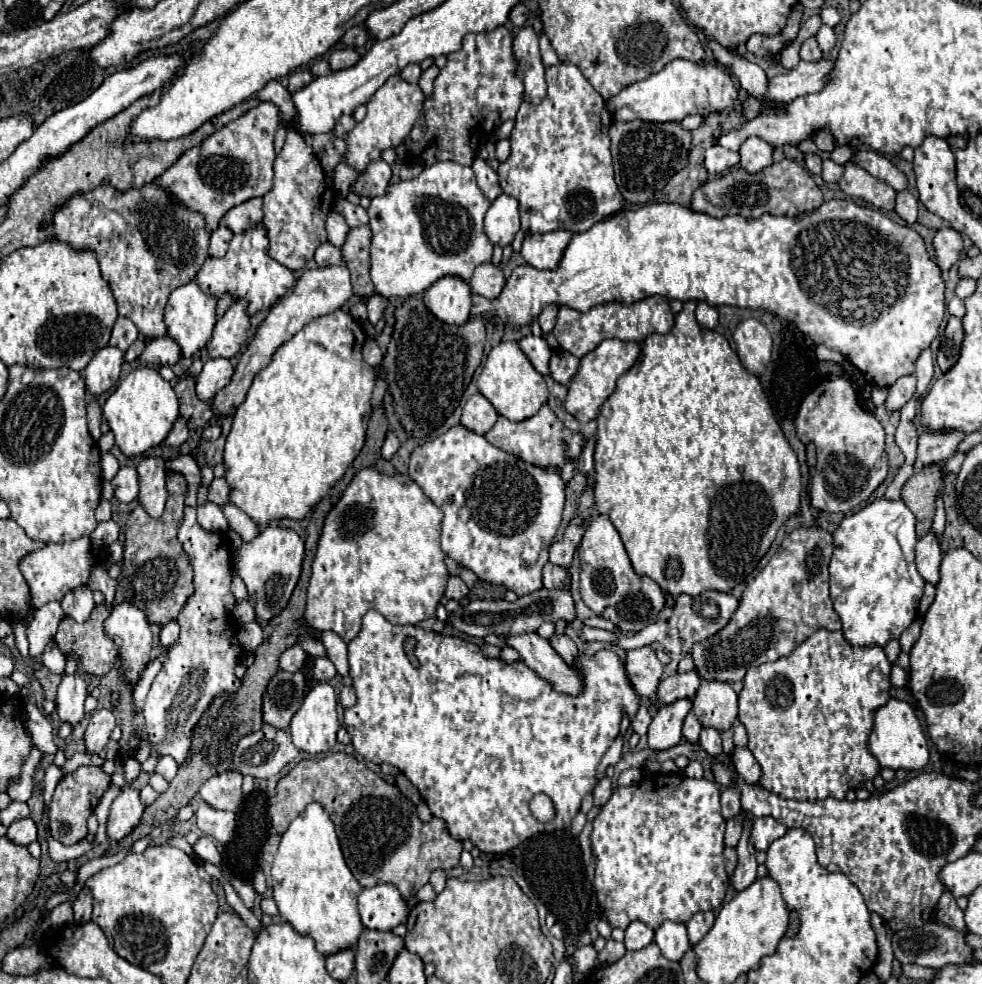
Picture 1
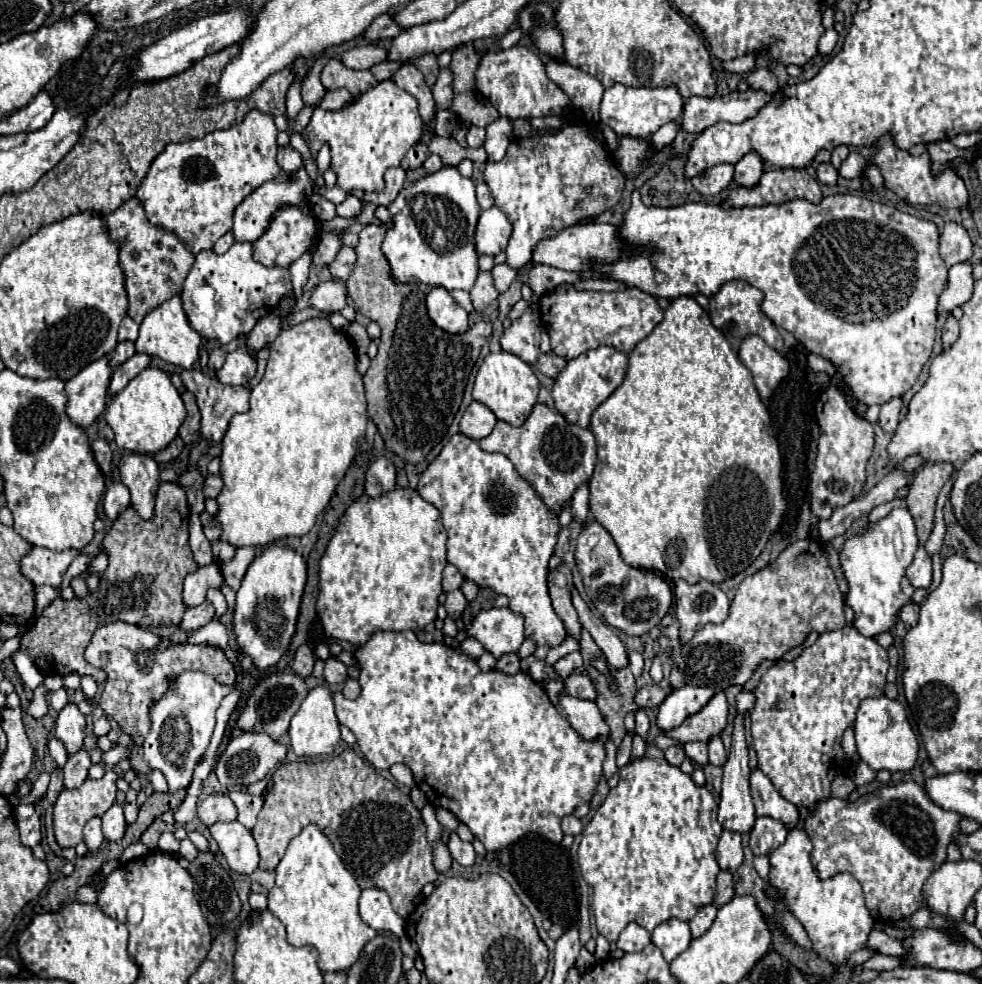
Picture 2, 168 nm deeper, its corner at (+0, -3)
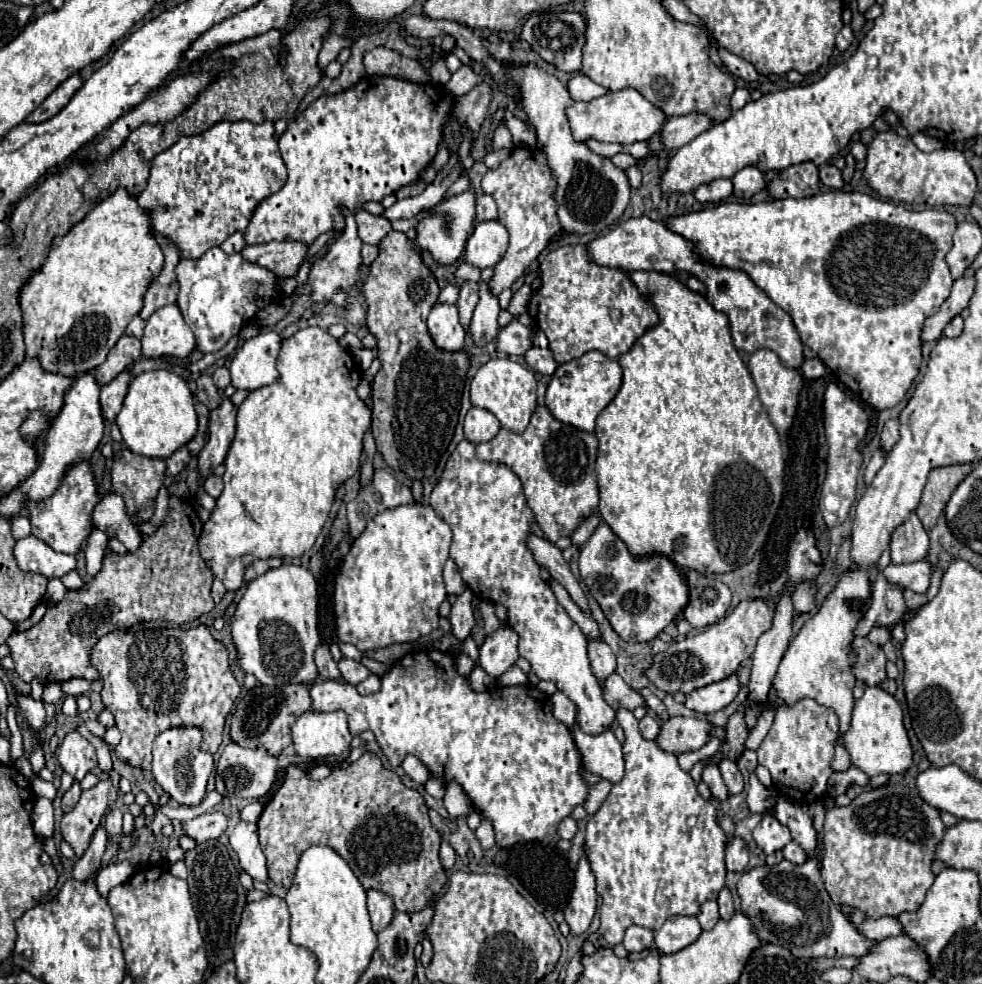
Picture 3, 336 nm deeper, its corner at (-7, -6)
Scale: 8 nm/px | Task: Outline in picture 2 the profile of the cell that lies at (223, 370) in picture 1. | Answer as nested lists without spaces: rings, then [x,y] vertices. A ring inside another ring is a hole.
[[[240,348],[226,356],[224,366],[216,372],[216,378],[222,384],[244,384],[256,374],[256,360],[248,354],[248,348]]]

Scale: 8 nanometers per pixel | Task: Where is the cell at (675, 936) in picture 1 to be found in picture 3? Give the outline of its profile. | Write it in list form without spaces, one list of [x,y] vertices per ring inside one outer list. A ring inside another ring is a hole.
[[[669,917],[655,933],[655,945],[661,953],[677,953],[691,945],[701,931],[697,917]]]

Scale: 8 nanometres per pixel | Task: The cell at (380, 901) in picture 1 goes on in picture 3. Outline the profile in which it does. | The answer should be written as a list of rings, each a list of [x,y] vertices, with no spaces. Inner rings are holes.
[[[373,889],[367,891],[367,907],[369,907],[371,925],[373,925],[375,933],[379,933],[383,927],[387,927],[387,923],[391,923],[395,905],[389,895],[385,895],[381,891],[373,891]]]

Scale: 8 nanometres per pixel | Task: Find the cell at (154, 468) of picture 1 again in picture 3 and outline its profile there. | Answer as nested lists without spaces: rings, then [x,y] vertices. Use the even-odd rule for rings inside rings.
[[[123,449],[115,453],[113,467],[111,467],[111,481],[113,491],[123,497],[127,515],[139,517],[141,521],[149,521],[155,511],[155,497],[165,481],[165,461],[163,459],[151,459],[143,455],[135,455],[129,449]]]

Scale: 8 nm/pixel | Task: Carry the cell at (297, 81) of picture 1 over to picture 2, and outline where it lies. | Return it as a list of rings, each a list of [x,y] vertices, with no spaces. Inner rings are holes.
[[[322,56],[322,58],[316,58],[316,62],[312,64],[310,72],[304,76],[304,80],[300,82],[302,88],[300,88],[300,94],[302,94],[302,100],[306,106],[312,106],[316,108],[320,104],[320,100],[324,98],[326,94],[326,88],[322,86],[320,82],[320,72],[322,72],[322,66],[324,62],[328,62],[328,56]]]

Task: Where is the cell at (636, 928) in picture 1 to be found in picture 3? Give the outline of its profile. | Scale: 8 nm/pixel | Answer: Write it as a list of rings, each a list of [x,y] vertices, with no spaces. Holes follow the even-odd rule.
[[[631,925],[625,931],[623,945],[625,945],[625,949],[629,953],[631,951],[643,951],[643,949],[647,949],[647,947],[653,945],[653,931],[645,929],[645,927],[639,927],[639,925]]]

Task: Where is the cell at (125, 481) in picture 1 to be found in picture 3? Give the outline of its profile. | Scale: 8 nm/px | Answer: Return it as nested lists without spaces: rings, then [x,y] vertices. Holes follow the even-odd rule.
[[[109,493],[95,505],[91,517],[93,517],[93,525],[97,529],[107,533],[109,539],[113,539],[113,537],[119,539],[129,551],[135,551],[141,545],[141,535],[133,527],[131,517],[125,511],[123,497]]]

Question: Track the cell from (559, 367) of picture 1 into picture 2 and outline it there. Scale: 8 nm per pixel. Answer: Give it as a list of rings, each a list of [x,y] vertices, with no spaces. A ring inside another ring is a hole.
[[[548,352],[548,354],[540,354],[538,358],[538,370],[550,378],[558,378],[558,374],[564,370],[566,366],[566,360],[554,352]]]

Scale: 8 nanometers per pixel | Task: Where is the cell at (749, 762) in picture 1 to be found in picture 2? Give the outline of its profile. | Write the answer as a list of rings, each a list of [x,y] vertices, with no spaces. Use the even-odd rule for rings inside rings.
[[[760,768],[752,770],[750,774],[750,792],[756,806],[758,816],[770,816],[776,820],[782,820],[786,828],[796,826],[798,822],[798,808],[794,804],[788,804],[774,788],[774,784],[764,776]]]

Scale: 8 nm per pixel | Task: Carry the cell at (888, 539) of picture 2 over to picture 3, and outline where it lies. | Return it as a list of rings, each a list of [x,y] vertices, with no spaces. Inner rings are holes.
[[[911,513],[911,517],[893,531],[891,561],[895,565],[921,561],[921,559],[925,559],[927,551],[929,551],[927,531],[923,529],[917,513]]]

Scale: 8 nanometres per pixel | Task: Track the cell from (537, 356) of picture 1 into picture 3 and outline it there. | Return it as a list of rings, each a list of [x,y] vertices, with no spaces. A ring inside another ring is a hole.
[[[513,317],[513,321],[503,327],[497,335],[497,351],[503,355],[523,355],[523,351],[527,351],[527,347],[531,347],[531,327],[525,327],[523,323],[519,323],[517,317]]]

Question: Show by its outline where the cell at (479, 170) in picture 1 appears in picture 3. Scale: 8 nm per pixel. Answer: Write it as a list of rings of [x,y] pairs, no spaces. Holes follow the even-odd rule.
[[[491,195],[477,197],[477,221],[491,221],[497,219],[497,205]]]

